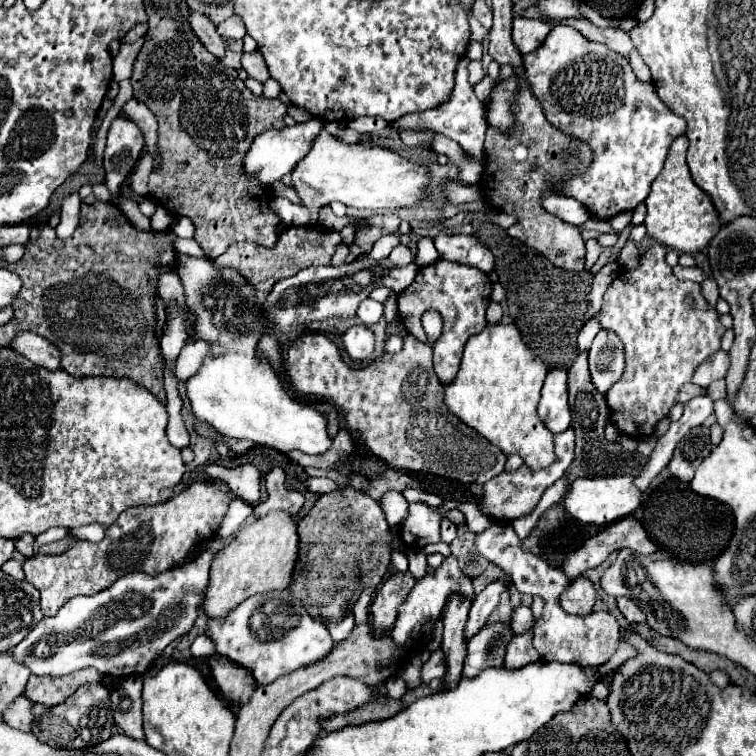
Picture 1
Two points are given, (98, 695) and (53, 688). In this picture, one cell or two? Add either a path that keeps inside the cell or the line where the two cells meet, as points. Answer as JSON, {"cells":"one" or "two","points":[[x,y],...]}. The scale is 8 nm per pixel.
{"cells":"two","points":[[52,708],[64,703],[80,687],[102,683]]}

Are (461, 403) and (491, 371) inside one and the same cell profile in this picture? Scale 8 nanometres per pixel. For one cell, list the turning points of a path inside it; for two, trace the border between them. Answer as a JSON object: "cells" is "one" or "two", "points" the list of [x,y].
{"cells":"one","points":[[477,380]]}

